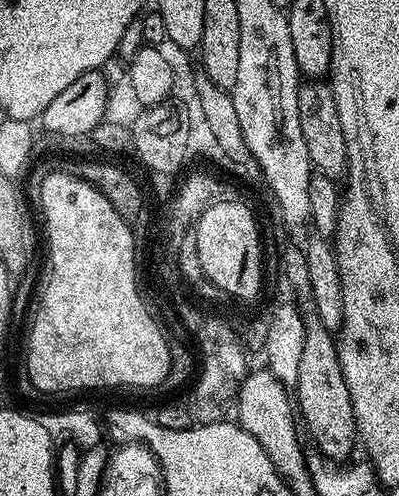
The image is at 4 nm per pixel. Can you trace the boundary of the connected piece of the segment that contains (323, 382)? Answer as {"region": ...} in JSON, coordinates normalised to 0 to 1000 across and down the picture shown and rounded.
{"region":[[[774,627],[762,633],[764,690],[759,712],[749,724],[747,764],[739,774],[739,817],[749,827],[749,845],[759,865],[774,871],[797,909],[807,913],[812,927],[825,933],[865,933],[877,927],[885,903],[897,903],[900,883],[895,877],[895,855],[885,845],[885,823],[875,804],[870,776],[860,764],[855,734],[845,724],[845,696],[830,667],[802,647],[794,629]]]}

